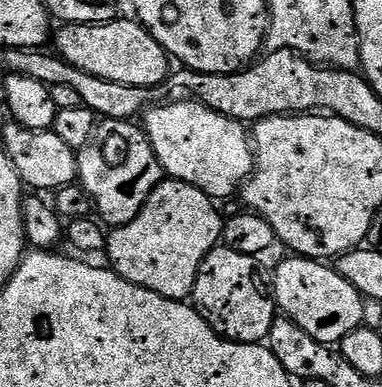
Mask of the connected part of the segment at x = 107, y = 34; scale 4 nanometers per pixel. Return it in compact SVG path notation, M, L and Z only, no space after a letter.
M120 17L111 23L69 23L60 26L53 35L54 50L60 59L77 69L85 69L85 73L93 73L93 77L134 87L157 87L166 83L173 71L166 49L142 23L131 19Z

